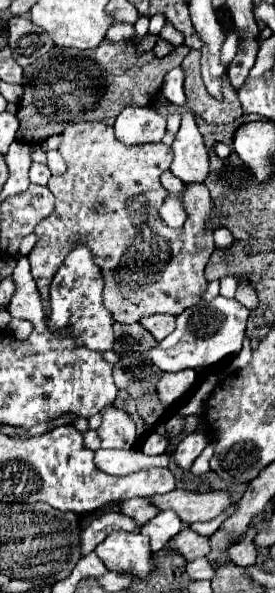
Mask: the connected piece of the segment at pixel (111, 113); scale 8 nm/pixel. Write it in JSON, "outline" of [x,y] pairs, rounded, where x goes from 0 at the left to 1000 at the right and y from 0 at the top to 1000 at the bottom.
{"outline":[[[378,67],[335,84],[196,78],[145,101],[87,115],[87,162],[65,179],[73,216],[58,233],[95,243],[145,243],[175,229],[225,223],[225,212],[255,206],[356,202],[415,209],[444,182],[473,175],[560,175],[596,128],[655,111],[684,88],[691,81],[647,78],[596,98],[560,94],[553,84],[502,91],[480,67]]]}

